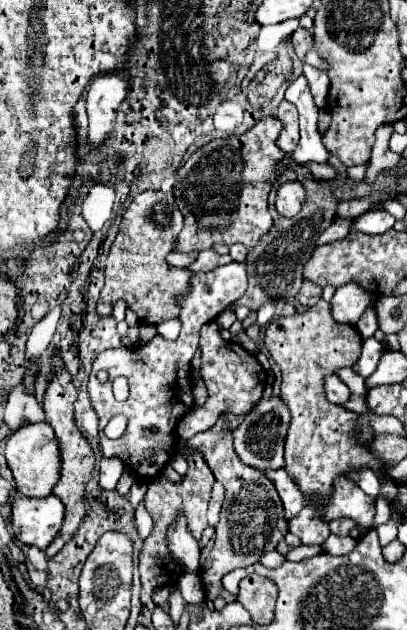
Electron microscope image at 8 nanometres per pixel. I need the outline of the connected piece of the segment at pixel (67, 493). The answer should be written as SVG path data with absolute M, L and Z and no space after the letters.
M55 355L55 377L51 381L51 385L45 391L45 401L43 401L43 409L45 409L45 419L47 423L53 427L55 437L59 441L59 451L61 451L61 459L63 459L63 471L61 471L61 479L53 489L53 495L57 495L63 505L65 505L65 525L61 527L59 535L53 539L53 543L47 547L47 557L53 557L57 551L63 549L63 545L77 533L77 529L81 527L83 519L85 519L85 485L87 481L93 477L93 467L95 467L95 455L93 449L89 445L89 441L83 437L83 433L79 431L77 423L75 423L75 415L73 415L73 403L77 399L77 391L71 383L69 373L63 369L63 361Z

